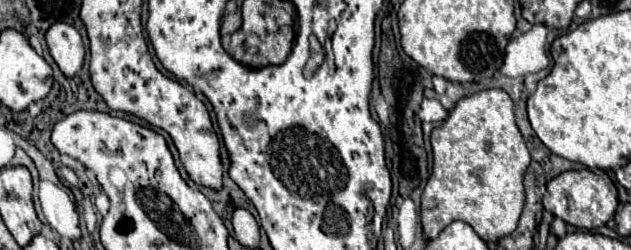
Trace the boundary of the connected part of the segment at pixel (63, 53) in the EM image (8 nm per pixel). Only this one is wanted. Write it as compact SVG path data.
M65 22L53 24L47 32L47 46L53 60L67 78L75 76L81 70L85 62L85 46L81 34L73 26Z

